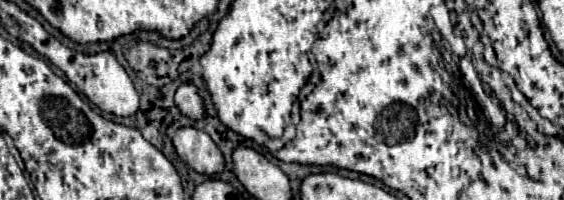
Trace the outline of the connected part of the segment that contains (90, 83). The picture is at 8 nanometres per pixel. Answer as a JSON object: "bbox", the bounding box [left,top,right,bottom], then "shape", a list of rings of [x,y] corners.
{"bbox":[45,34,139,116],"shape":[[[49,34],[49,44],[45,44],[45,58],[57,66],[71,84],[77,86],[95,106],[99,106],[105,112],[111,112],[115,116],[131,116],[139,110],[139,96],[129,80],[129,74],[125,68],[117,62],[117,58],[109,52],[99,52],[99,54],[83,54],[75,52],[69,46],[61,44],[57,38]]]}

